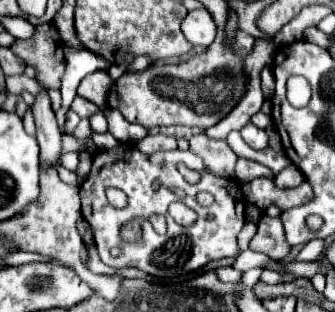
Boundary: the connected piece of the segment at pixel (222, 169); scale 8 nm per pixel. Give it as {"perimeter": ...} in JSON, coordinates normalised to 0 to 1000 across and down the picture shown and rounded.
{"perimeter":[[[582,429],[564,449],[564,481],[606,513],[618,551],[666,571],[696,571],[707,494],[672,449],[630,449],[612,429]]]}

